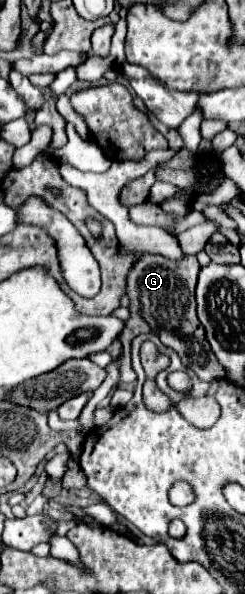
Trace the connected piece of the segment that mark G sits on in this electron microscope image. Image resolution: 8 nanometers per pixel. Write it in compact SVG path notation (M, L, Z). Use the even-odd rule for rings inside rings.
M143 252L137 256L133 268L127 274L127 296L129 296L129 312L131 316L125 320L125 330L121 330L119 340L123 344L123 356L106 366L107 376L103 383L94 390L86 406L83 408L78 420L86 432L95 428L94 411L99 404L108 396L113 386L120 383L135 382L135 372L131 368L131 340L141 332L155 332L159 334L161 342L169 348L173 348L179 358L183 360L185 368L191 368L201 380L219 380L225 376L225 370L221 370L221 364L217 362L207 338L205 330L197 318L197 304L195 304L195 284L199 274L199 262L195 256L183 256L179 260L165 258L161 254L149 254ZM191 316L191 320L187 320ZM127 372L127 376L123 374Z

